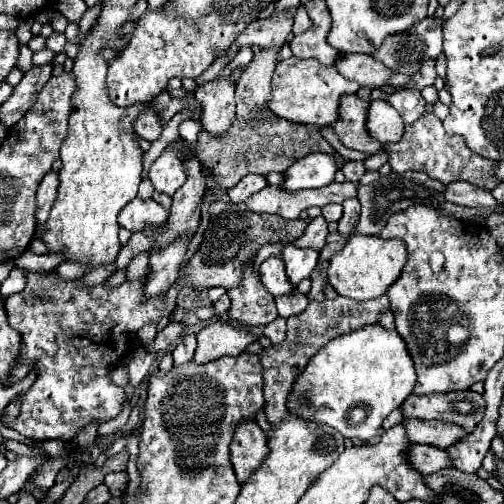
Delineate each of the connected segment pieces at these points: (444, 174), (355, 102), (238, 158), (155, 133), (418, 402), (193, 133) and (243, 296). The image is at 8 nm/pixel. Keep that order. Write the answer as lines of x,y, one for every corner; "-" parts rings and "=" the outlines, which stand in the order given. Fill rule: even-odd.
425,112
419,120
405,126
405,134
401,136
401,140
395,144
387,144
385,150
389,154
389,164
397,174
403,174
407,170
425,172
429,178
441,180
443,184
465,180
477,188
487,190
493,190
499,184
499,180
495,178
497,162
475,154
461,136
449,136
442,121
433,113
=
357,94
343,96
339,106
339,120
333,124
335,132
339,134
339,140
353,150
365,152
365,154
377,154
383,150
383,144
369,136
367,132
367,110
369,100
361,100
=
269,112
267,120
257,120
253,124
235,120
233,126
229,128
229,134
225,134
225,138
213,138
203,130
201,150
197,150
197,158
201,164
207,164
213,170
213,178
217,180
219,188
229,190
247,174
265,176
269,172
285,172
295,160
313,152
325,152
335,156
337,168
343,168
343,164
347,162
341,154
333,150
333,146
329,146
329,142
319,134
317,126
297,126
=
147,108
147,110
141,114
141,118
137,118
135,130
137,130
137,136
143,138
143,140
147,140
147,142
159,140
163,126
159,124
159,118
157,118
157,114
155,114
153,108
=
457,390
443,394
409,394
401,406
403,418
445,420
465,426
473,432
485,412
485,400
473,390
=
185,120
185,122
181,122
181,126
179,126
181,140
185,140
191,150
197,150
199,132
201,132
201,122
195,122
195,120
=
253,258
245,268
245,278
241,286
229,290
227,294
231,298
229,316
243,326
263,326
279,316
273,296
265,290
259,276
253,274

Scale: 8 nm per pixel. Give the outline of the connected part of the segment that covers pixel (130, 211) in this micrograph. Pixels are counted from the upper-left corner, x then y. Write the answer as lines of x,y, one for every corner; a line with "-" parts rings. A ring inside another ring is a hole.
133,198
133,202
129,202
129,206
121,210
117,222
121,228
127,228
129,232
141,232
165,224
167,216
167,210
155,200

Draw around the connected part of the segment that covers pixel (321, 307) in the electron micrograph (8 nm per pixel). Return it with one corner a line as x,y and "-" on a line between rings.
337,296
335,300
323,300
323,302
311,302
305,312
295,314
287,318
287,338
271,348
265,348
261,354
263,364
263,378
265,378
265,414
267,420
273,424
281,424
287,418
287,394
291,390
291,384
295,382
297,374
307,366
307,362
333,338
339,334
347,334
351,330
359,330
367,324
377,324
379,316
389,310
389,298
381,296
369,302
353,302
345,296

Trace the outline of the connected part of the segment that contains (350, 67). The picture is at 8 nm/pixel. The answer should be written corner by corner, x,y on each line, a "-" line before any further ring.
345,54
339,56
335,62
335,68
349,80
359,82
361,86
381,88
387,84
387,78
391,78
395,72
387,70
385,64
377,62
369,54

